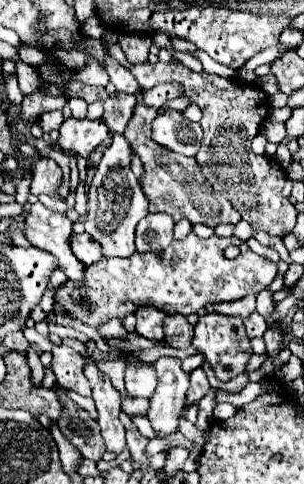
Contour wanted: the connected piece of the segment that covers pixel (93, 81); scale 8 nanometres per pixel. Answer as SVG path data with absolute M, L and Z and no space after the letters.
M88 59L86 67L80 71L74 71L70 81L82 81L88 85L108 85L108 73L104 71L104 67L96 61L96 59Z

